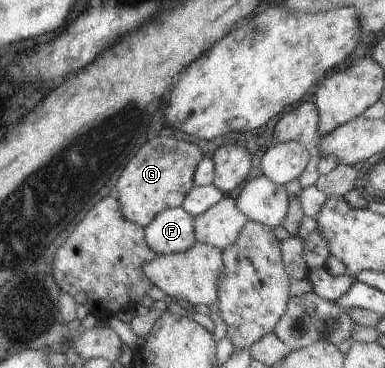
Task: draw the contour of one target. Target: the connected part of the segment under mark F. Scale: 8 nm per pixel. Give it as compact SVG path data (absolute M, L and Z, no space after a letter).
M180 205L160 211L144 227L145 243L157 254L174 254L195 243L195 219Z

